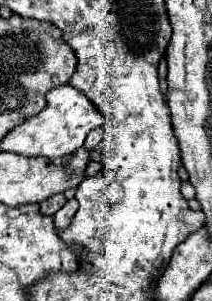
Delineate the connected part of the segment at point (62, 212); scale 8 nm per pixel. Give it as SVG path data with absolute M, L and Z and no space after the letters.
M74 198L68 200L68 202L54 214L54 224L56 224L56 228L58 228L58 230L66 230L66 228L70 226L76 210L78 210L78 202L76 202Z

